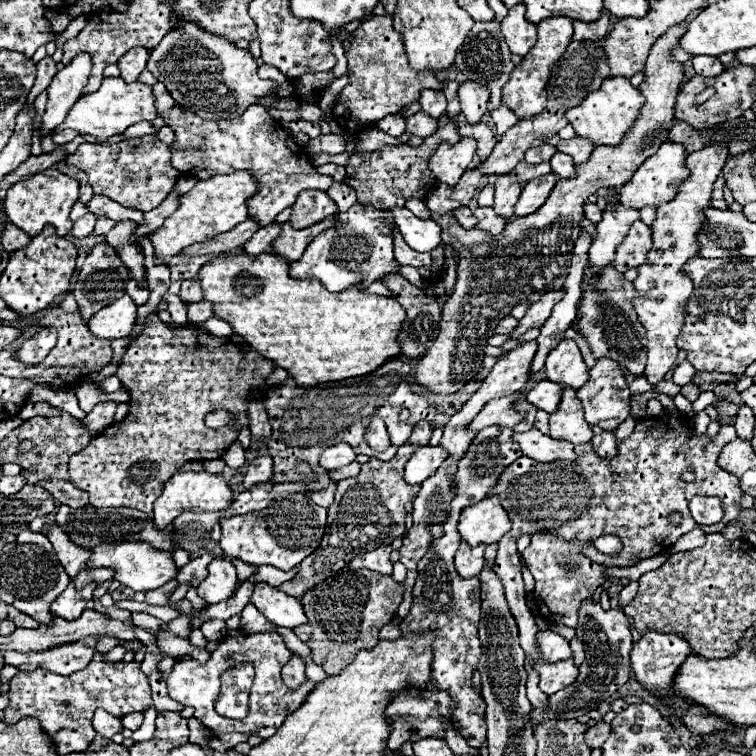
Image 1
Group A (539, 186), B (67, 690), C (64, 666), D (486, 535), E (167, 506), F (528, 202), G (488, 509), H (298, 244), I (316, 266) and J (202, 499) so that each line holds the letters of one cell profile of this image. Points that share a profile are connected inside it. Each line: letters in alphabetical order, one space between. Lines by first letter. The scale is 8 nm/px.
A F
B
C
D G
E J
H
I

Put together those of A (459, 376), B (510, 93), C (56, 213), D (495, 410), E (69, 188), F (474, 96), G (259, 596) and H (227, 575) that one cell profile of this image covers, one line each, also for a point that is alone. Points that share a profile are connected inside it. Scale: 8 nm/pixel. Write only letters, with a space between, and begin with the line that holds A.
A
B
C E
D
F
G
H

